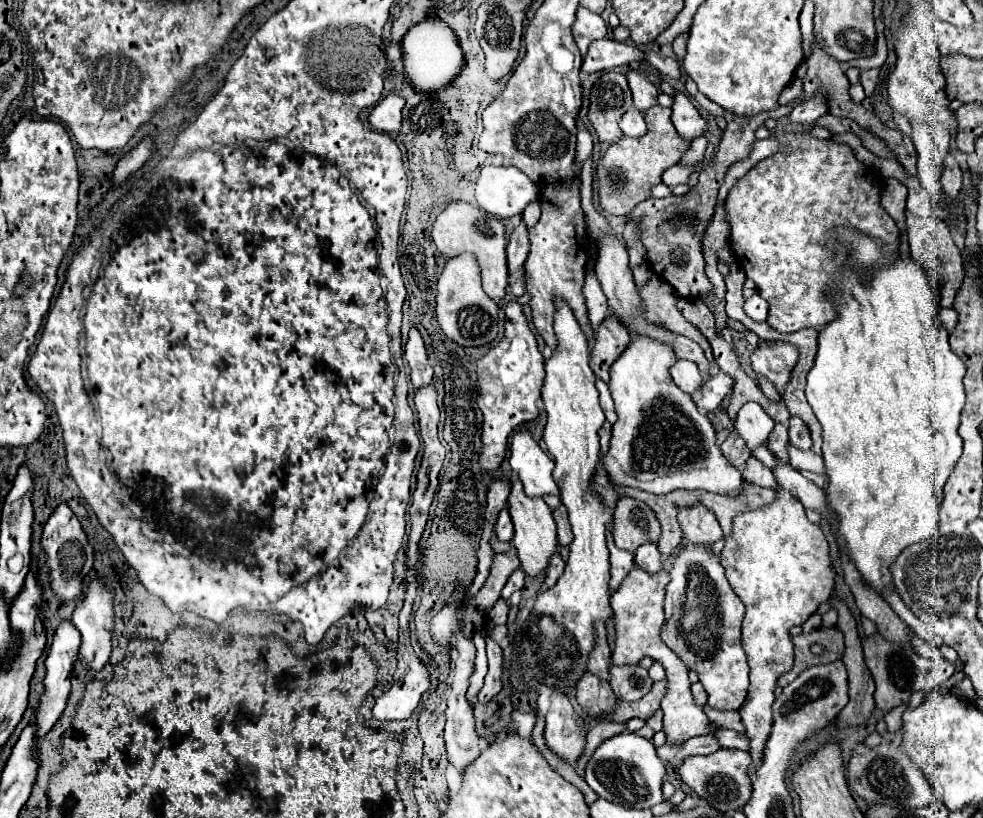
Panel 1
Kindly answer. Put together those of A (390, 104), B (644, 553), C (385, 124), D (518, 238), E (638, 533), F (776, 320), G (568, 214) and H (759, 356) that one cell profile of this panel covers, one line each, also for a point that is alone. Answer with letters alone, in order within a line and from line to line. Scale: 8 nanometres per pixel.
A C
B
D
E
F
G
H

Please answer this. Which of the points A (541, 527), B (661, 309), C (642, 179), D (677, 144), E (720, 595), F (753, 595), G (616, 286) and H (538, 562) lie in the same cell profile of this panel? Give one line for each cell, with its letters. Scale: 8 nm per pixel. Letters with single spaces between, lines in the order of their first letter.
A H
B
C D
E
F
G

